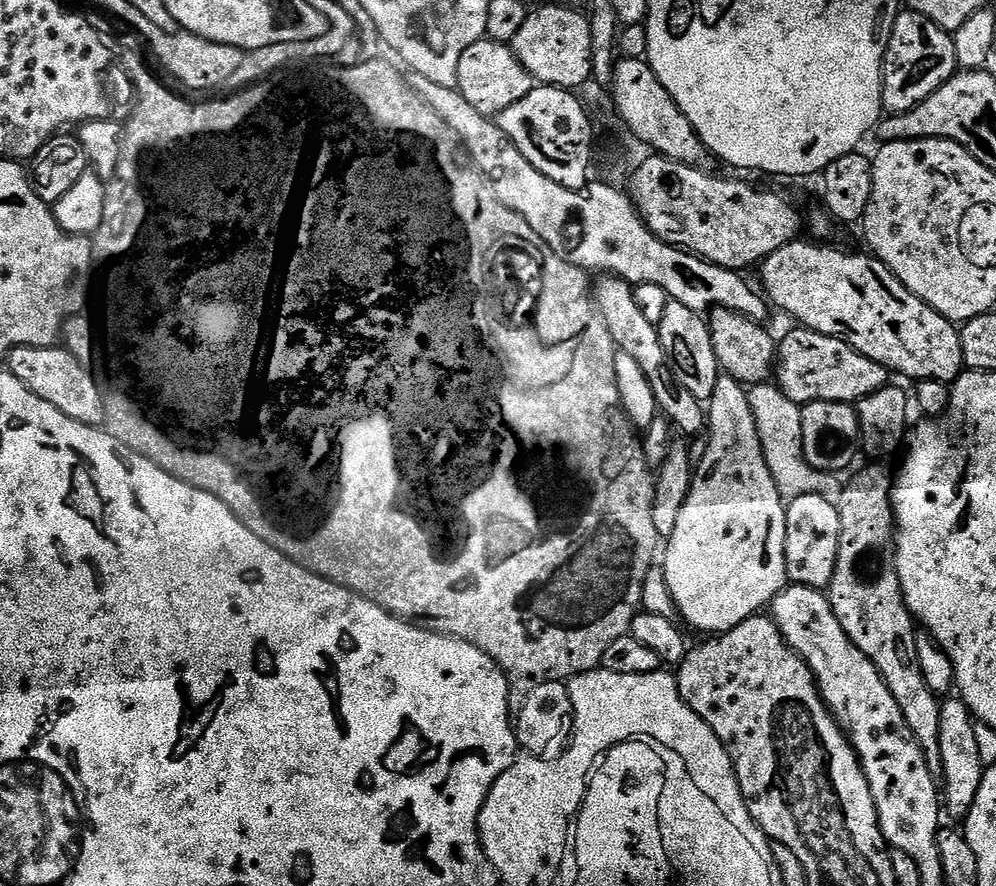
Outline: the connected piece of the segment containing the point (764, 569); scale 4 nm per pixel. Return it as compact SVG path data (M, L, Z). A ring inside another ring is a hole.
M721 374L716 383L716 389L712 399L706 404L706 441L705 453L702 460L694 465L692 473L692 485L686 494L686 502L682 506L682 514L678 514L678 523L674 526L674 534L666 537L668 549L663 549L662 567L666 574L666 586L670 586L670 594L676 603L676 611L679 619L689 624L692 628L697 628L704 634L723 634L729 632L734 626L746 622L757 614L763 613L771 605L777 594L784 591L789 583L786 574L786 501L778 494L778 486L766 466L766 460L760 449L758 430L754 422L754 413L750 410L748 401L749 389L738 383L734 378Z

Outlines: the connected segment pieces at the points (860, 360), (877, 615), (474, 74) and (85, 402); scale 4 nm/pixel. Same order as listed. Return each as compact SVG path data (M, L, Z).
M803 326L793 329L779 337L774 365L774 384L790 402L799 406L819 400L855 405L856 401L889 387L888 369L855 352L845 340L823 336Z
M864 468L852 481L847 481L842 490L839 502L840 533L838 534L838 560L834 562L834 578L828 583L826 595L842 630L874 662L878 674L886 682L890 694L894 694L894 702L898 702L898 710L902 710L902 718L906 718L906 726L910 726L910 734L918 742L924 752L926 766L930 774L942 777L942 753L939 745L939 716L941 697L935 696L926 686L926 678L922 678L922 666L918 666L918 646L916 637L918 625L908 613L904 595L898 582L896 562L894 559L894 517L892 514L893 481L880 468Z
M485 38L474 42L474 46L467 48L462 53L462 58L458 58L458 82L455 88L483 116L499 117L500 113L514 106L514 102L522 102L522 98L526 98L526 94L530 94L533 87L532 76L526 66L518 62L509 45Z
M16 346L6 361L6 371L26 390L38 394L42 402L50 402L66 418L74 418L74 422L82 422L91 428L101 427L105 423L104 397L105 393L96 385L94 377L88 373L89 369L78 362L78 358L64 346L51 348L35 348L34 346Z

